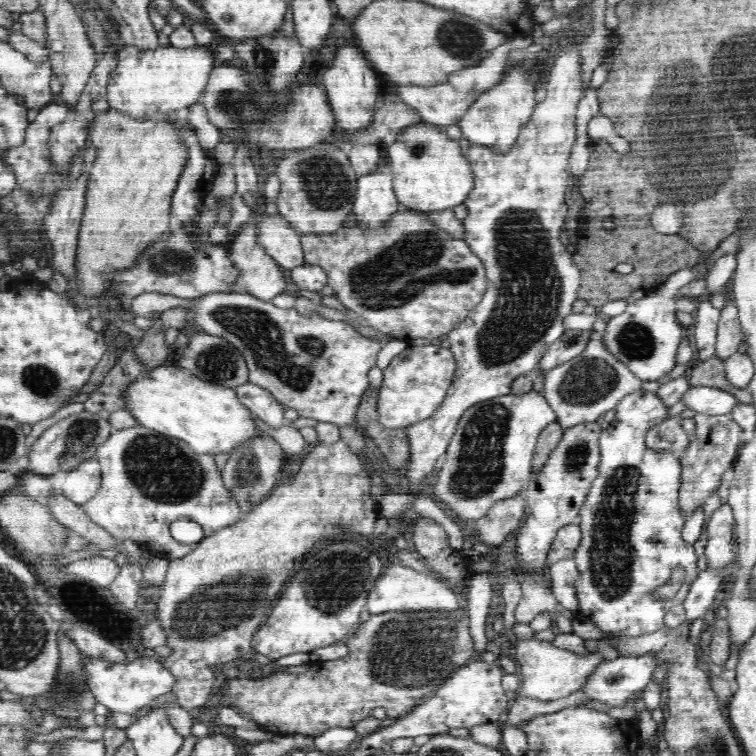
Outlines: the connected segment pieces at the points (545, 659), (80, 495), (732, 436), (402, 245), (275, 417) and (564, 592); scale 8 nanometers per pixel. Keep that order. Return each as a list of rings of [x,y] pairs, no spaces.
[[[534,638],[524,641],[518,639],[514,658],[521,666],[523,684],[518,692],[507,692],[511,701],[520,696],[537,698],[542,701],[566,697],[572,692],[582,689],[595,669],[606,662],[606,659],[598,652],[562,650],[553,643]]]
[[[92,457],[66,473],[65,483],[60,491],[72,502],[81,505],[90,500],[100,487],[100,465]]]
[[[696,413],[695,438],[690,440],[688,448],[678,456],[682,465],[679,490],[679,507],[683,511],[684,520],[694,509],[702,507],[706,498],[718,490],[722,475],[737,458],[741,447],[740,434],[743,428],[732,419],[731,413],[711,415]]]
[[[401,208],[391,216],[391,221],[387,225],[380,229],[360,229],[349,222],[343,226],[343,229],[339,229],[336,233],[301,234],[300,243],[303,246],[304,263],[320,266],[326,272],[327,284],[333,288],[334,296],[336,296],[345,308],[356,312],[370,326],[377,328],[384,334],[392,335],[398,340],[409,342],[414,340],[414,338],[426,338],[431,341],[433,338],[439,338],[442,334],[448,334],[482,300],[487,289],[487,276],[485,275],[485,268],[480,257],[472,252],[472,249],[470,249],[466,241],[450,237],[450,234],[446,230],[442,230],[442,228],[439,228],[428,218],[428,213],[422,211]]]
[[[250,381],[235,389],[240,402],[252,410],[260,420],[275,428],[287,423],[284,418],[285,406],[270,391]]]
[[[563,558],[559,562],[548,565],[548,568],[556,601],[562,608],[577,615],[579,603],[576,597],[575,584],[579,578],[579,573],[576,562],[573,558]]]

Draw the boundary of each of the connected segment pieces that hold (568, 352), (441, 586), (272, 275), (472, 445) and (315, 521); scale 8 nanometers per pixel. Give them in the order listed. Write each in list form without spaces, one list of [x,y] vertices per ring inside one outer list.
[[[565,330],[558,340],[548,345],[538,367],[546,372],[582,354],[590,342],[591,332],[592,330]]]
[[[392,564],[376,580],[368,594],[366,610],[371,614],[394,612],[394,610],[438,610],[456,611],[460,607],[460,598],[452,588],[432,573],[416,572],[402,564]]]
[[[250,220],[244,224],[242,232],[234,238],[229,253],[232,262],[242,271],[241,285],[246,292],[271,301],[280,293],[291,287],[284,279],[282,267],[275,258],[268,256],[259,242],[258,220]]]
[[[532,390],[527,392],[526,394],[514,395],[512,393],[507,395],[502,395],[499,397],[494,397],[490,400],[477,402],[474,406],[471,406],[470,409],[464,412],[464,416],[460,418],[455,433],[453,434],[452,440],[450,441],[449,447],[447,448],[447,456],[446,462],[444,466],[439,470],[437,476],[437,482],[434,486],[434,496],[436,496],[436,500],[442,504],[448,513],[452,516],[452,514],[456,514],[456,516],[452,516],[456,520],[456,518],[460,518],[460,520],[456,520],[457,522],[462,522],[462,526],[466,528],[466,522],[469,525],[482,518],[487,512],[488,509],[500,499],[510,498],[513,495],[518,495],[520,492],[524,492],[524,488],[526,487],[526,482],[528,482],[528,476],[532,470],[532,461],[533,454],[535,451],[535,444],[538,438],[538,435],[548,426],[548,424],[552,422],[556,422],[556,413],[550,407],[550,403],[546,401],[546,397],[544,397],[543,392],[537,393]]]
[[[337,440],[334,444],[318,444],[314,446],[308,456],[302,460],[302,466],[300,466],[300,472],[294,476],[292,482],[288,484],[280,484],[278,488],[273,488],[269,494],[270,498],[266,497],[266,500],[262,501],[262,504],[256,506],[253,504],[251,511],[243,515],[242,519],[226,528],[216,531],[209,537],[204,537],[197,547],[188,554],[185,554],[182,558],[174,559],[169,565],[166,581],[161,585],[160,596],[155,599],[156,614],[162,628],[166,632],[168,641],[166,645],[172,649],[172,654],[169,657],[164,657],[160,660],[164,668],[171,671],[176,677],[176,684],[171,692],[176,695],[178,699],[177,704],[180,707],[188,710],[188,712],[196,713],[199,709],[204,708],[208,702],[210,694],[216,691],[217,687],[220,686],[222,679],[221,674],[218,671],[219,667],[229,666],[229,662],[232,662],[234,658],[241,658],[243,654],[250,652],[252,647],[252,640],[256,632],[261,628],[264,622],[267,621],[269,614],[272,613],[274,602],[278,600],[278,596],[282,590],[285,590],[284,580],[290,580],[292,578],[292,568],[296,566],[296,560],[302,558],[304,554],[310,552],[310,546],[316,546],[316,544],[322,544],[326,540],[330,540],[336,530],[348,530],[348,532],[356,532],[356,534],[362,534],[362,536],[372,536],[374,533],[374,522],[378,520],[378,512],[380,512],[380,506],[372,502],[370,498],[370,477],[368,473],[362,468],[363,458],[359,458],[354,454],[350,447],[342,440]]]

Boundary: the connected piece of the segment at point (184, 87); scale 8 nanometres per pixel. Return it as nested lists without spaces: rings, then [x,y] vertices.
[[[160,46],[154,50],[143,51],[129,48],[119,55],[116,68],[109,74],[105,98],[110,108],[131,118],[164,116],[174,112],[183,113],[188,107],[201,102],[211,70],[217,63],[216,53],[211,52],[208,46],[194,48]]]

